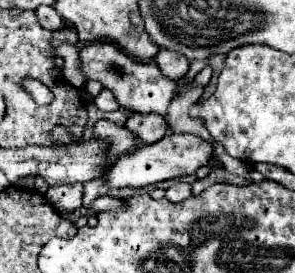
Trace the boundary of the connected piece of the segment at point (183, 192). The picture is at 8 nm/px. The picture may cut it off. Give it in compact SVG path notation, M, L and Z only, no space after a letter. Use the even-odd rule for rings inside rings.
M176 182L174 186L170 186L166 190L166 198L170 202L182 202L186 198L192 196L192 184L184 184L184 182Z

